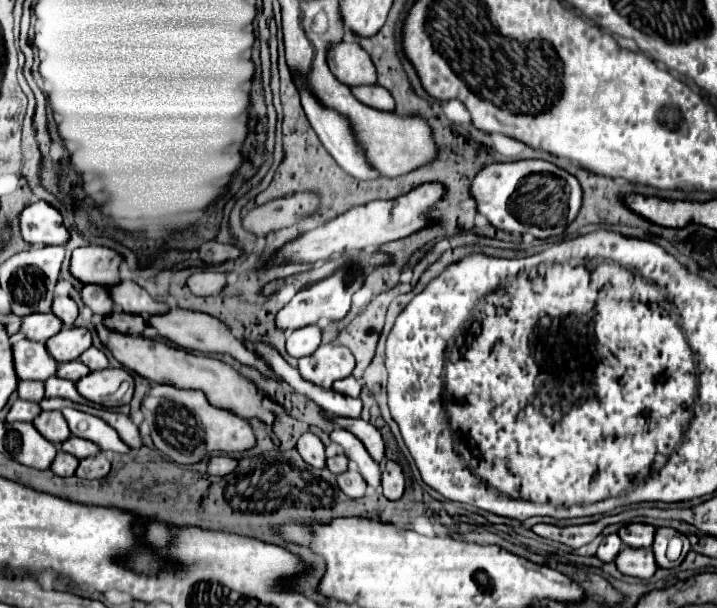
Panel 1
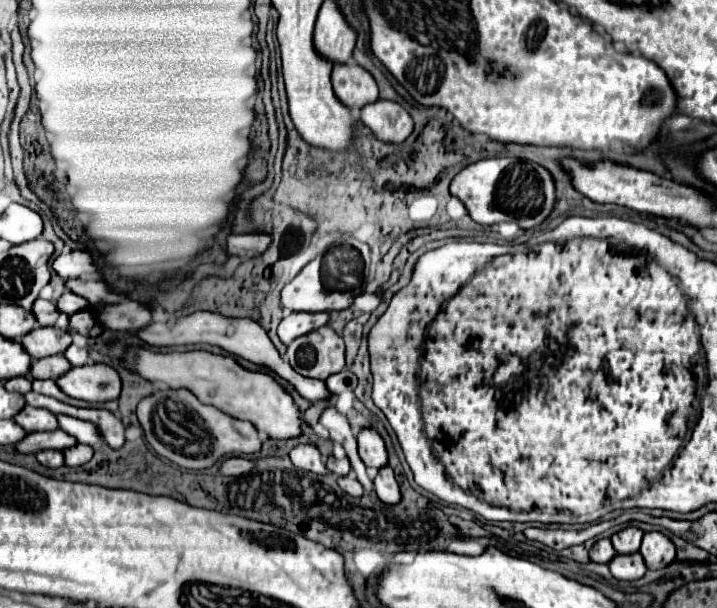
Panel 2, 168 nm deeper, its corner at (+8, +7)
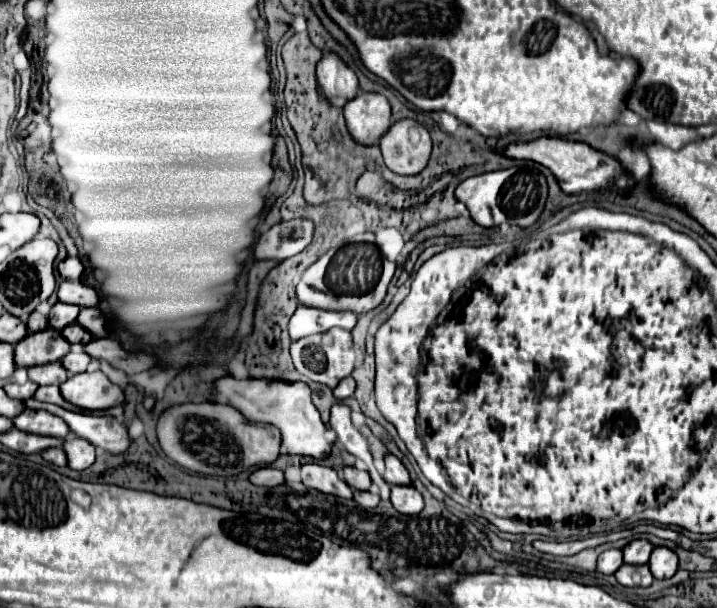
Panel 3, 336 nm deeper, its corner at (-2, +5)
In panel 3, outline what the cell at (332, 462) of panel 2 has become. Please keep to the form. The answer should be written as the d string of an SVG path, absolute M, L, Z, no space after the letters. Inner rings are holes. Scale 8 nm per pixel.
M344 467L344 479L352 489L358 489L358 491L368 491L372 485L368 471L360 471L356 467Z

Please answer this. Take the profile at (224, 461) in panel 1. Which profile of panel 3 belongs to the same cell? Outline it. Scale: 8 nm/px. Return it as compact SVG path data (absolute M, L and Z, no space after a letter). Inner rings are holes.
M262 467L258 471L254 471L250 475L250 481L254 485L260 485L260 487L278 487L282 485L286 479L284 479L284 473L278 471L278 469L272 469L272 467Z

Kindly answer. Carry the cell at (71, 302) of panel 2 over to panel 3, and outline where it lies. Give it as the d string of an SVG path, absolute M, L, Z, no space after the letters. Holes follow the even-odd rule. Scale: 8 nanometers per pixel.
M58 301L58 303L50 309L50 313L48 313L48 327L60 331L60 329L66 327L68 323L74 323L74 321L76 321L78 311L80 311L80 307L64 305L64 303Z

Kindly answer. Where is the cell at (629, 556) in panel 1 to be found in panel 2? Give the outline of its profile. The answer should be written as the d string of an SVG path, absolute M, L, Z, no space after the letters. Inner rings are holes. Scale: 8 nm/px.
M630 553L630 555L614 555L608 563L612 575L620 581L634 581L634 579L640 579L648 567L646 563L642 561L642 555L640 553Z

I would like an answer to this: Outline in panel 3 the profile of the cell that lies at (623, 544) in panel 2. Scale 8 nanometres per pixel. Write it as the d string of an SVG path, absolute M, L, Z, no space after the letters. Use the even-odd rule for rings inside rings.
M634 539L624 549L624 563L628 565L646 565L652 553L652 545L646 539Z

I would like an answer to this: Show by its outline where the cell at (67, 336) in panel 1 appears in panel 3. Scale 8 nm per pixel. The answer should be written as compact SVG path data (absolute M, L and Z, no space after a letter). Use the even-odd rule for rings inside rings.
M52 329L28 333L14 347L14 363L18 367L32 367L60 361L70 351L70 343Z

